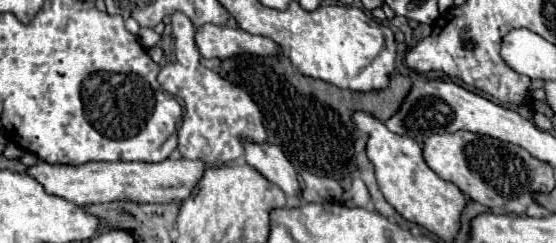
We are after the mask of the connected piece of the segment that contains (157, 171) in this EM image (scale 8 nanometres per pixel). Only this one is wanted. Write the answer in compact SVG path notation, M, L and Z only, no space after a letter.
M163 160L157 164L147 162L89 162L83 166L51 166L39 162L27 168L27 172L43 184L49 194L83 204L105 204L117 200L131 200L139 204L169 204L187 200L195 184L201 180L207 164L203 160Z

